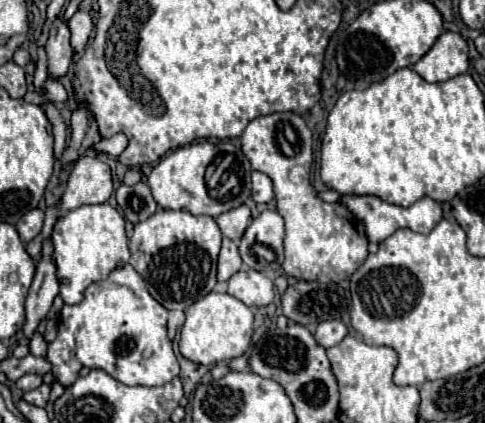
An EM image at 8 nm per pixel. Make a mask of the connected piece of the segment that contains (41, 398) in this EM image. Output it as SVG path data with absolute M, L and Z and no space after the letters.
M42 384L42 386L36 388L36 390L24 392L24 394L22 394L22 400L26 400L28 404L34 404L34 406L46 406L48 396L50 396L50 386L48 386L48 384Z

